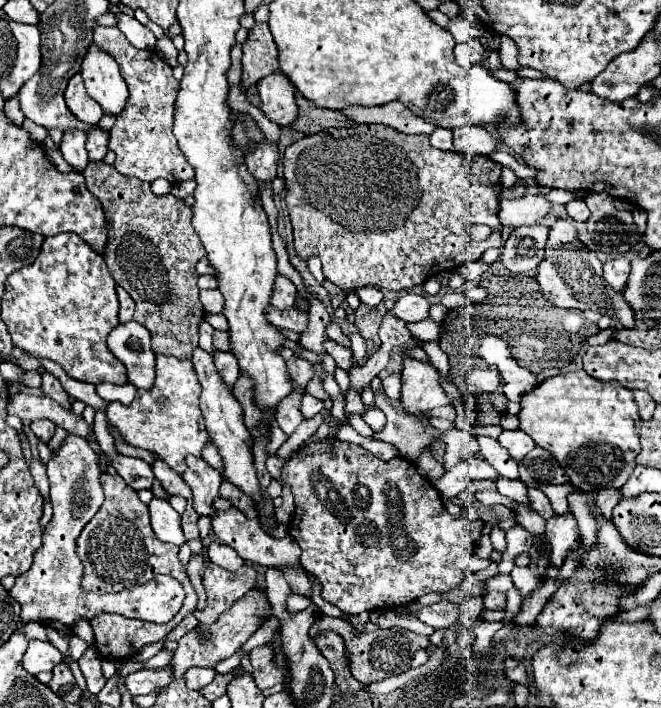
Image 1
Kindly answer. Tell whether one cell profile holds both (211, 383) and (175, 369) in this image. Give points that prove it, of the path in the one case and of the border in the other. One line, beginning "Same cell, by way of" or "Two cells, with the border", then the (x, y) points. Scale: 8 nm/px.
Two cells, with the border (191, 360), (194, 369), (196, 370), (198, 381), (201, 385), (199, 406), (203, 415), (203, 422), (205, 423), (207, 434), (210, 436), (211, 442)

